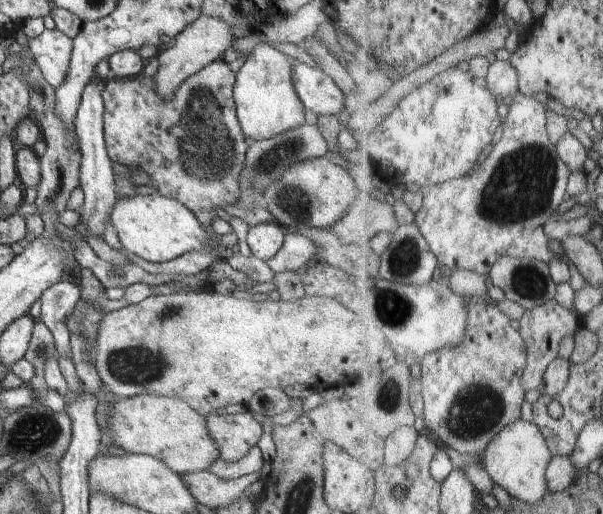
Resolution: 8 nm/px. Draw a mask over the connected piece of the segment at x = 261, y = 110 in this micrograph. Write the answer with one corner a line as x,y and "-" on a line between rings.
272,43
255,45
245,56
244,65
236,73
233,96
236,115
248,141
273,138
305,123
306,106
292,83
294,60
275,48

